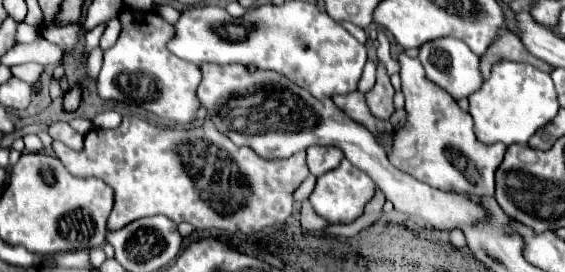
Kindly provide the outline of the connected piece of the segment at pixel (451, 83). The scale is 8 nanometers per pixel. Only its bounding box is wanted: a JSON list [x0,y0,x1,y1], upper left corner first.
[419,36,483,98]

